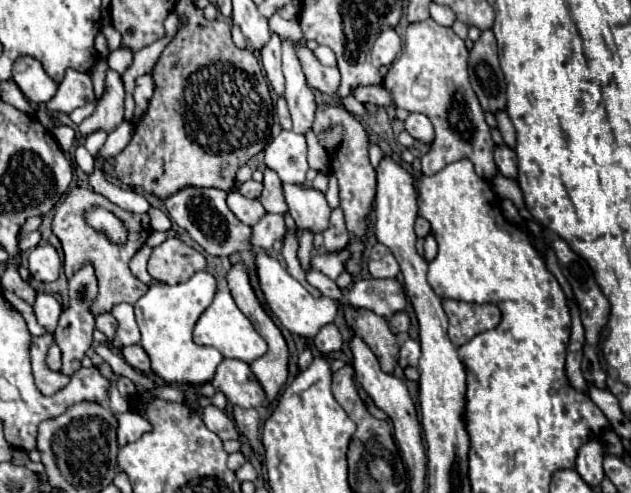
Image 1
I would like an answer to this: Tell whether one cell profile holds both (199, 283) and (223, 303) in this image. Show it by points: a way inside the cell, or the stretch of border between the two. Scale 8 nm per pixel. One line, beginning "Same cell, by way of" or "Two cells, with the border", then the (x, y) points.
Two cells, with the border (218, 287), (213, 302), (199, 317), (192, 332), (192, 338), (197, 345), (215, 347), (224, 358)

